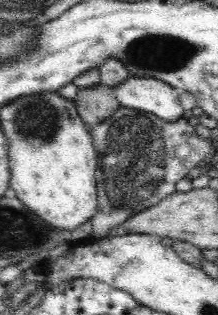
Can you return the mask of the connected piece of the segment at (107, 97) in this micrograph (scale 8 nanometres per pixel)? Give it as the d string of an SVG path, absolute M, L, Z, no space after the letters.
M101 82L93 87L79 88L73 101L83 122L89 127L109 118L120 106L113 89Z

